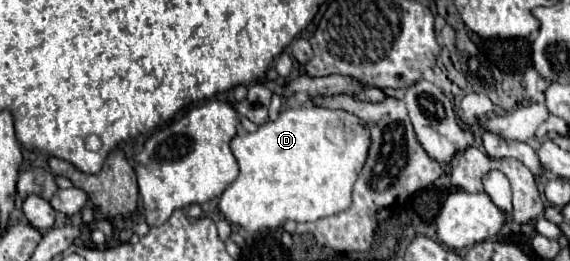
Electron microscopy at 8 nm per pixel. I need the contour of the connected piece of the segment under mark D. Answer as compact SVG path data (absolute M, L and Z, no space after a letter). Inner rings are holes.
M290 107L280 113L276 121L268 121L258 127L256 133L240 133L230 143L232 153L240 165L236 181L220 195L220 211L230 223L244 227L246 231L276 229L284 221L316 221L328 215L336 215L350 207L352 187L362 171L370 151L368 125L344 109L328 107Z

